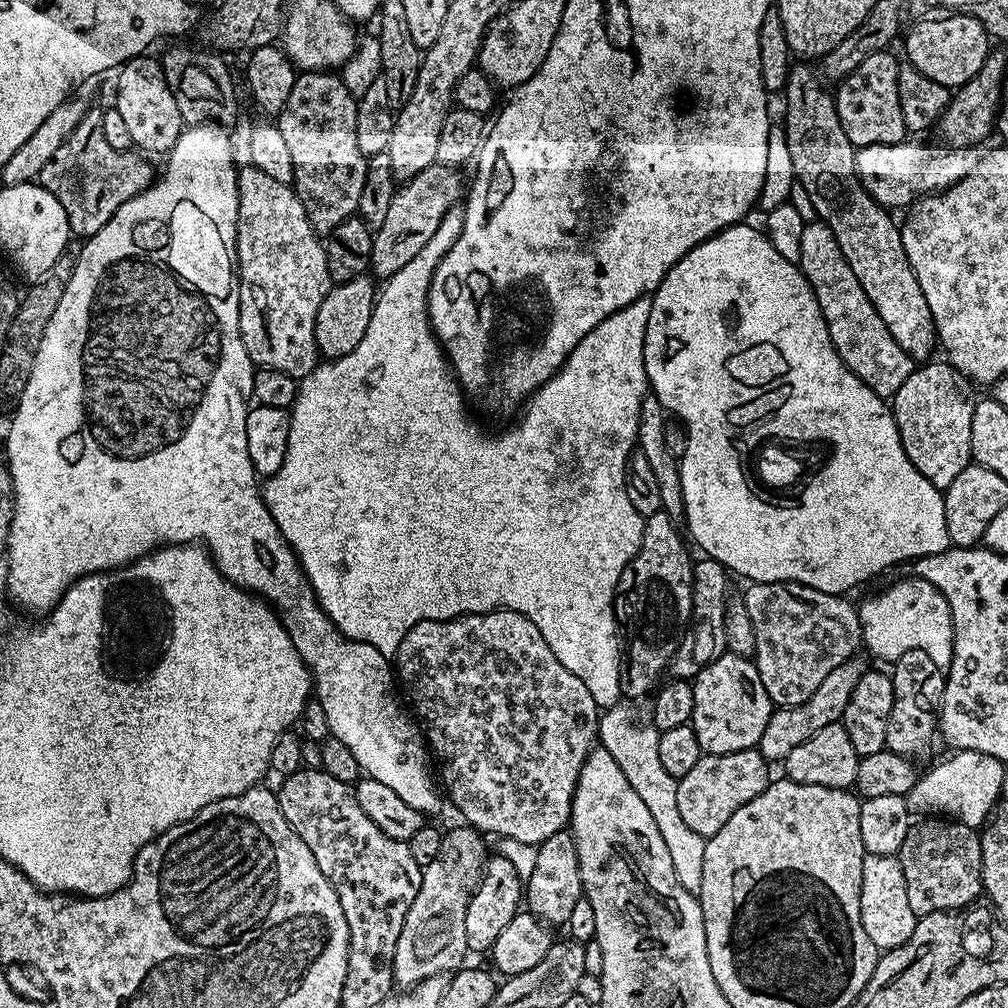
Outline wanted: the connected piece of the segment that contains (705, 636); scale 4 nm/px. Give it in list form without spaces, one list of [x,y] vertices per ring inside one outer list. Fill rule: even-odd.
[[[700,558],[692,566],[692,620],[694,623],[679,637],[676,653],[668,664],[667,675],[678,680],[691,681],[708,664],[726,651],[726,606],[730,573],[716,560]],[[693,626],[693,628],[692,628]]]

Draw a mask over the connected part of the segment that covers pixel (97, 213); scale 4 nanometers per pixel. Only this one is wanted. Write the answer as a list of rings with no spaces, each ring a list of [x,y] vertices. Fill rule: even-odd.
[[[89,107],[82,122],[74,126],[74,134],[58,146],[54,158],[42,166],[38,177],[38,183],[62,202],[69,233],[76,238],[87,238],[102,230],[102,226],[114,218],[118,206],[130,202],[130,198],[145,192],[154,183],[154,172],[152,176],[152,168],[144,161],[147,159],[143,155],[132,150],[114,150],[114,146],[106,142],[106,134],[102,130],[103,117],[101,109]]]

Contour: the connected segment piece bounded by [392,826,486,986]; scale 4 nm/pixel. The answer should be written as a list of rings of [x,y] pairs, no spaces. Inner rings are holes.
[[[471,826],[452,828],[442,835],[442,846],[438,846],[438,858],[434,862],[423,865],[422,882],[418,886],[418,894],[414,902],[410,902],[410,910],[406,914],[406,922],[402,922],[402,934],[398,934],[398,946],[394,950],[392,963],[392,979],[397,985],[411,986],[421,984],[431,976],[451,974],[465,963],[464,956],[469,955],[466,938],[466,910],[473,892],[480,885],[484,874],[486,855],[484,856],[485,837]]]

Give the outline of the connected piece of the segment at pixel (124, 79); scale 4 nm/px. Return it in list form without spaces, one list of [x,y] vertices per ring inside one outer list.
[[[141,54],[120,65],[115,76],[114,106],[118,114],[122,114],[122,119],[126,121],[133,145],[144,154],[171,152],[186,125],[182,114],[178,114],[178,102],[174,102],[174,94],[166,82],[163,63],[157,57],[155,60],[152,54]]]

